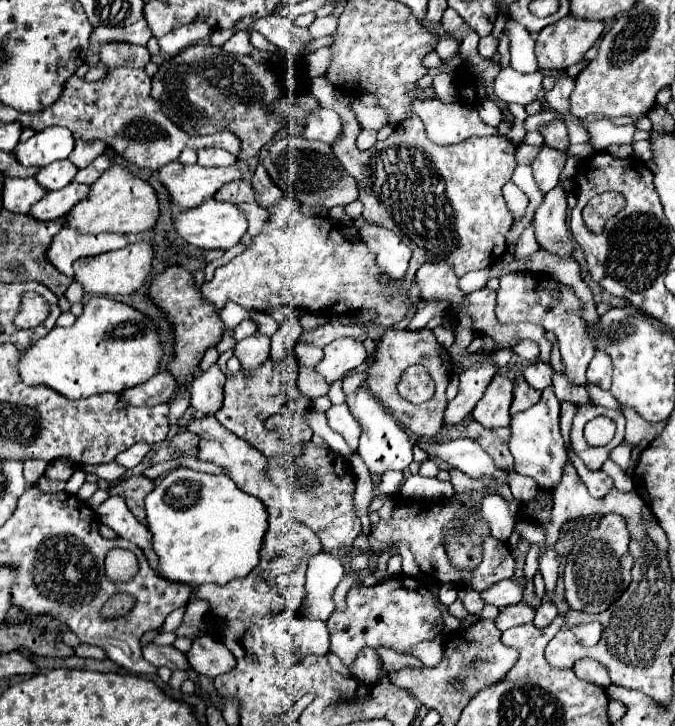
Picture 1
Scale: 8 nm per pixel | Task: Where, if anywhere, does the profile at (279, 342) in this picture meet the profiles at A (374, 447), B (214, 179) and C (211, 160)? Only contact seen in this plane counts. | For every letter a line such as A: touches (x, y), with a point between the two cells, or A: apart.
A: apart
B: apart
C: apart

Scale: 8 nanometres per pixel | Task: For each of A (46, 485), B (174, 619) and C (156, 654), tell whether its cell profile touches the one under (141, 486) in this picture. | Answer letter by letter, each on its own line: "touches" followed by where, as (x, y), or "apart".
A: apart
B: apart
C: apart

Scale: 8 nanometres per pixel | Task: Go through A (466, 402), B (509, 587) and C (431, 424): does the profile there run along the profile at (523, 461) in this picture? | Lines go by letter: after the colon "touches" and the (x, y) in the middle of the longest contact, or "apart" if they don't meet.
A: apart
B: apart
C: apart

